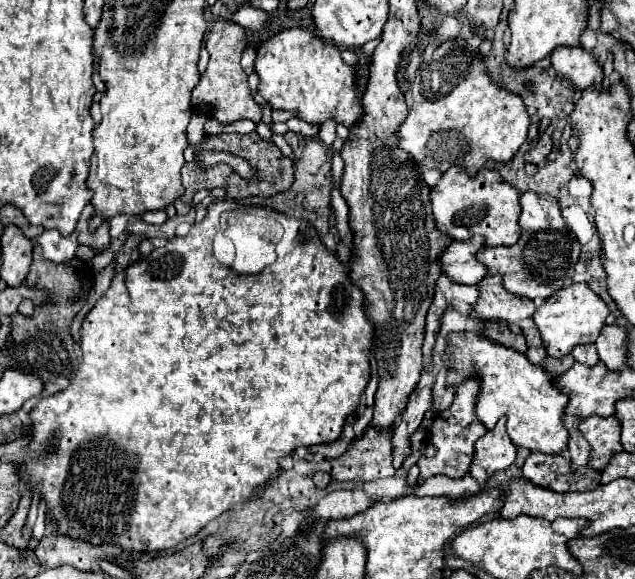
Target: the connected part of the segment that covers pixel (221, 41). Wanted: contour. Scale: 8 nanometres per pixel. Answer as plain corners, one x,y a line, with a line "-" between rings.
218,21
206,36
206,49
211,55
209,65
205,73
201,75
199,85
193,89
191,105
197,113
217,119
223,125
229,125
239,119
251,119
255,123
261,121
261,107
255,103
255,99
249,93
247,87
247,75
239,65
241,53
247,47
247,33
237,23

